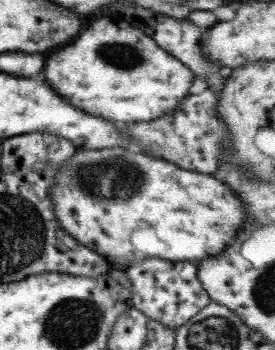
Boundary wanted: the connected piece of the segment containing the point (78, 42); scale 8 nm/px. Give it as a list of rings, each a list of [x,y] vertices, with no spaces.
[[[106,17],[89,22],[71,45],[55,51],[45,61],[43,79],[47,79],[47,85],[67,99],[67,103],[85,109],[89,115],[99,115],[107,121],[147,121],[175,109],[177,99],[189,95],[193,73],[177,59],[161,51],[141,29],[133,28],[123,19]]]

